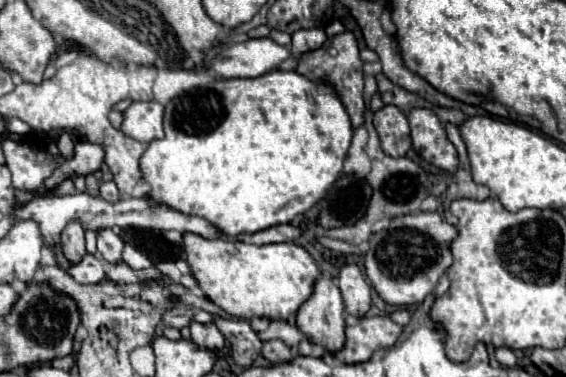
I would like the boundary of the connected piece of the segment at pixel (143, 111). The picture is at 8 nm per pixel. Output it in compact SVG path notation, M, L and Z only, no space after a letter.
M132 102L130 108L124 112L124 122L120 130L142 144L150 144L152 140L164 136L162 120L164 106L160 102Z

